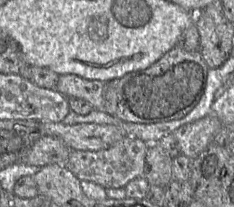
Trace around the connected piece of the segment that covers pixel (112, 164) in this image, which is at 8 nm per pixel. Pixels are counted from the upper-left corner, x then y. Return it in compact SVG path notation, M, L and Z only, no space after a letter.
M125 136L102 150L71 151L65 167L81 181L90 181L105 189L125 188L131 180L144 175L148 147L149 145L141 139Z

